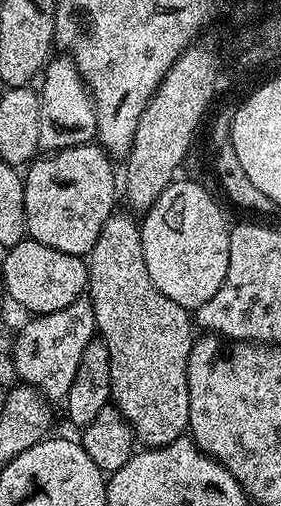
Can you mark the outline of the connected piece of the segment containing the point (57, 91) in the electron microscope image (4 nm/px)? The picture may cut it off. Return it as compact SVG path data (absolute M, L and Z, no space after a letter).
M57 57L49 58L43 72L42 80L44 79L44 84L38 87L38 94L40 97L40 112L38 113L38 145L40 146L40 151L44 153L55 153L58 151L65 151L71 147L82 147L91 144L93 140L96 139L96 103L92 100L92 92L89 91L88 87L84 83L84 79L78 73L76 68L76 62L70 57L60 57L64 59L56 59Z

